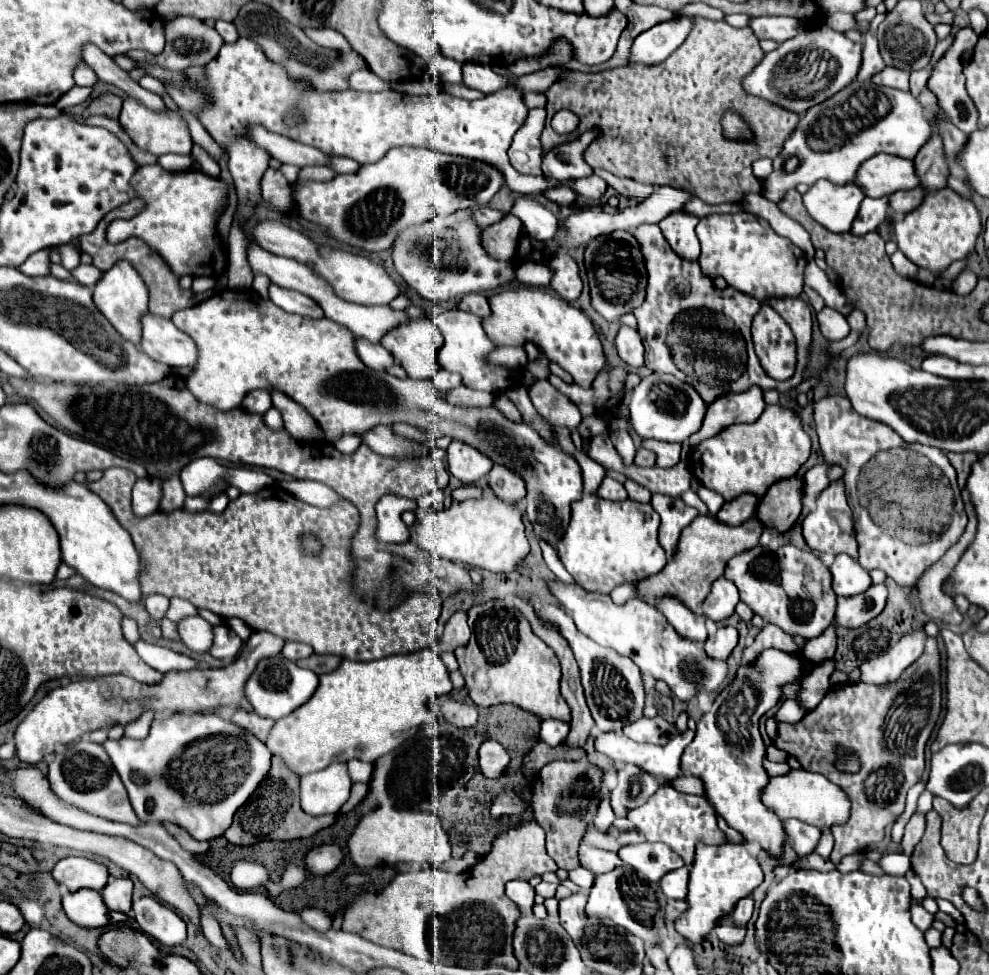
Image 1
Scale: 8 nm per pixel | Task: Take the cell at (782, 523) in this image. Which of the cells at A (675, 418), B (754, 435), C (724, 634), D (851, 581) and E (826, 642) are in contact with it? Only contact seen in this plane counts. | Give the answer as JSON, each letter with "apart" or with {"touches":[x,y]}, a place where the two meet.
{"A":"apart","B":{"touches":[777,481]},"C":"apart","D":"apart","E":"apart"}

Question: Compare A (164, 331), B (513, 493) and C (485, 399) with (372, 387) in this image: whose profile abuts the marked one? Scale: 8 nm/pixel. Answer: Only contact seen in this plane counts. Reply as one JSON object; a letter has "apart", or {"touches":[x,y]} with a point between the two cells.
{"A":{"touches":[189,337]},"B":{"touches":[516,474]},"C":{"touches":[464,407]}}

